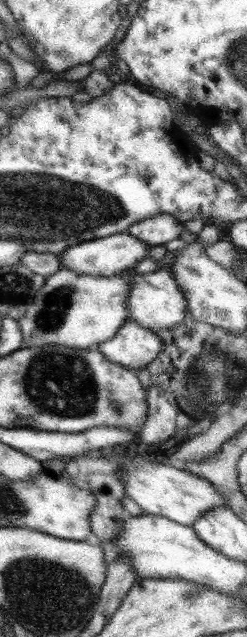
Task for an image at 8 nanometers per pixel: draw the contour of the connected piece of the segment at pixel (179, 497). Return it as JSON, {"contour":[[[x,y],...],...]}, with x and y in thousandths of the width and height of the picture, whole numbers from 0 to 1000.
{"contour":[[[445,710],[409,711],[409,716],[474,727],[474,736],[498,738],[502,777],[538,783],[595,807],[696,815],[704,819],[773,826],[810,813],[818,805],[870,794],[919,794],[915,783],[874,769],[846,755],[773,744],[757,738],[709,735],[652,727],[607,727],[563,716],[518,711],[518,716],[449,716]]]}

